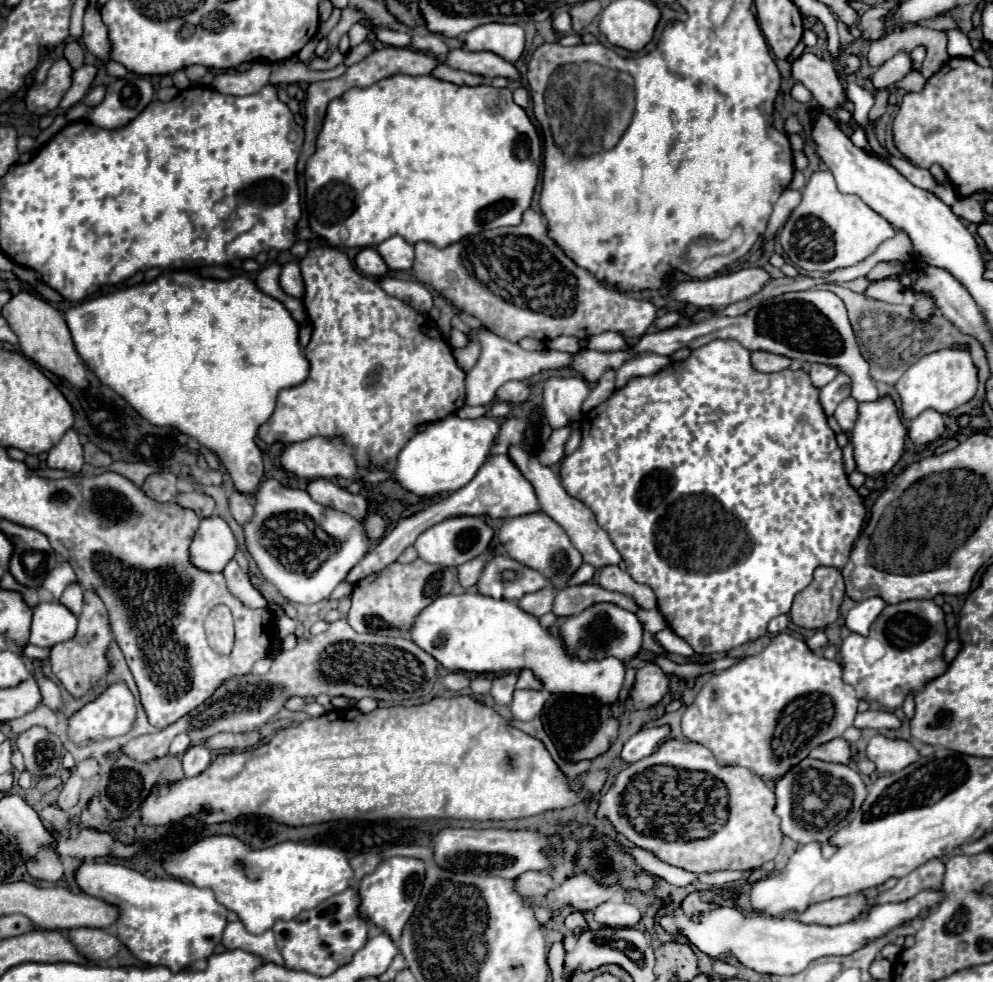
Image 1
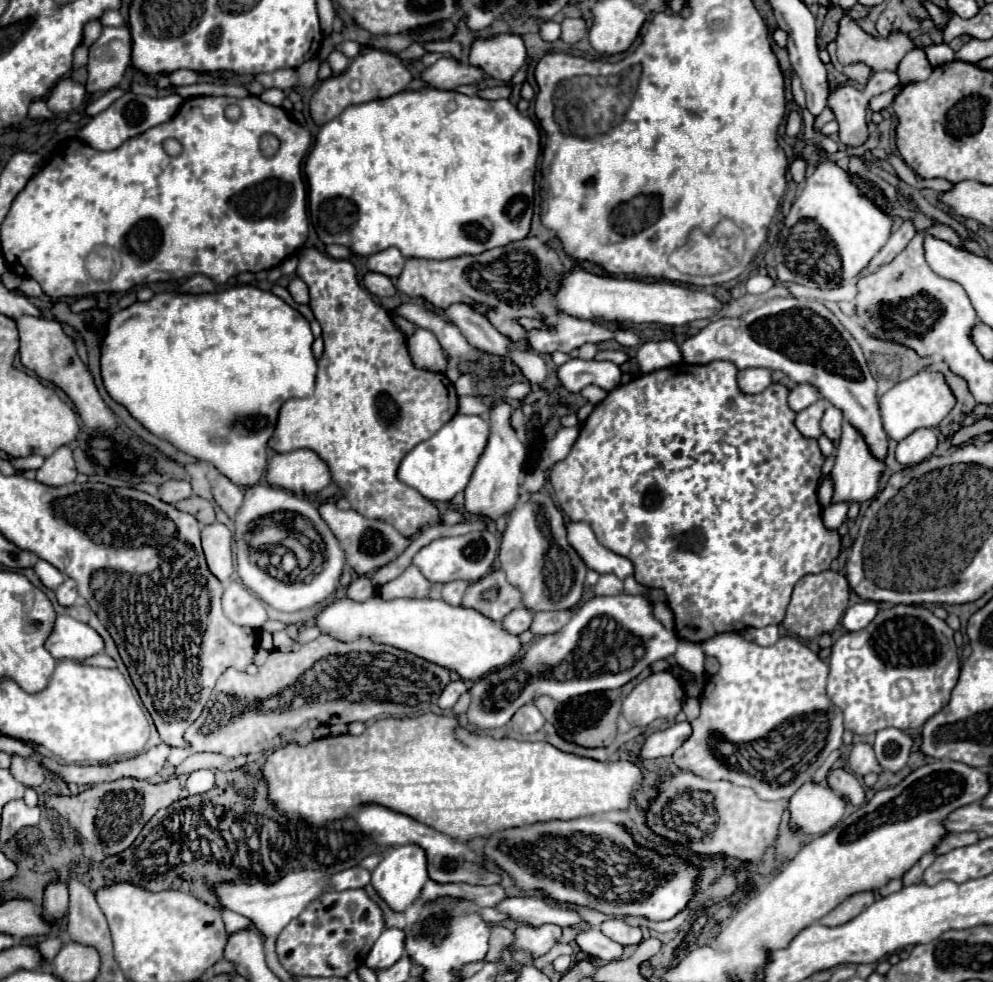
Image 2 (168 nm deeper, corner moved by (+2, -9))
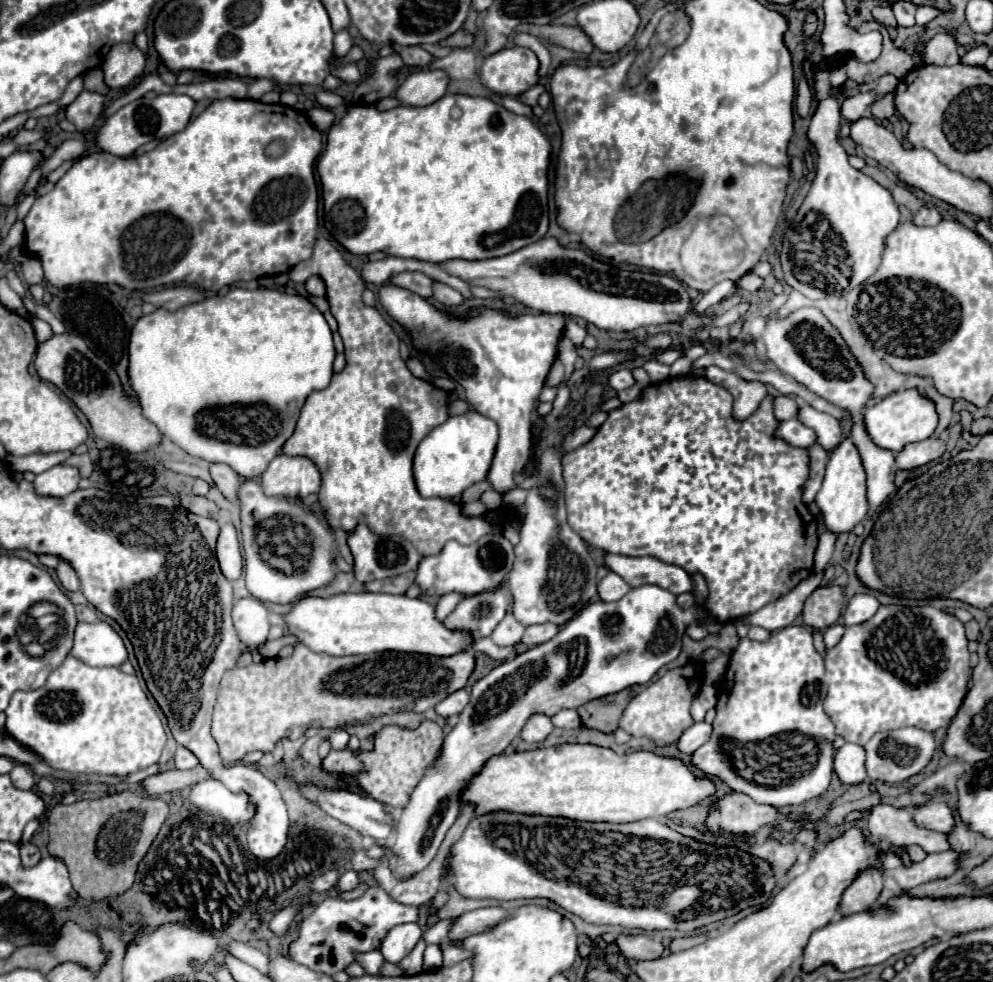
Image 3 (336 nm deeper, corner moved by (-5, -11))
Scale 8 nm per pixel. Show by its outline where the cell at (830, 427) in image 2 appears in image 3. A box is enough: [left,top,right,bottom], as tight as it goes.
[796,405,842,451]

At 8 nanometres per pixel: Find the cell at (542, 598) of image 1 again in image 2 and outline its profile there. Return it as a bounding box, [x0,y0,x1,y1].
[503,607,533,633]

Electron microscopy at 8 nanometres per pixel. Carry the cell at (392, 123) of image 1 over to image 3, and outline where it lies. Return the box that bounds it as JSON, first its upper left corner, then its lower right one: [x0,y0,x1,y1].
[318,95,552,263]

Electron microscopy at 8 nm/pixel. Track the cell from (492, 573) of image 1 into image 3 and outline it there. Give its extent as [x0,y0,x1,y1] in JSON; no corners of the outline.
[444,585,512,639]

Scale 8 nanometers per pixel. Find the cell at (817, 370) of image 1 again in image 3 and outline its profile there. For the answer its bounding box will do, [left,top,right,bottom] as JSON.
[774,395,798,421]

